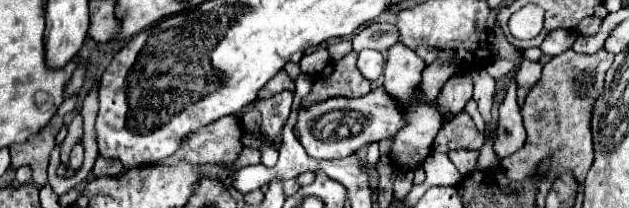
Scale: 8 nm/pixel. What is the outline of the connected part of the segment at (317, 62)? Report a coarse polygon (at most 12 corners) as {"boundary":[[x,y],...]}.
{"boundary":[[324,47],[304,55],[300,69],[306,75],[320,73],[330,59]]}

